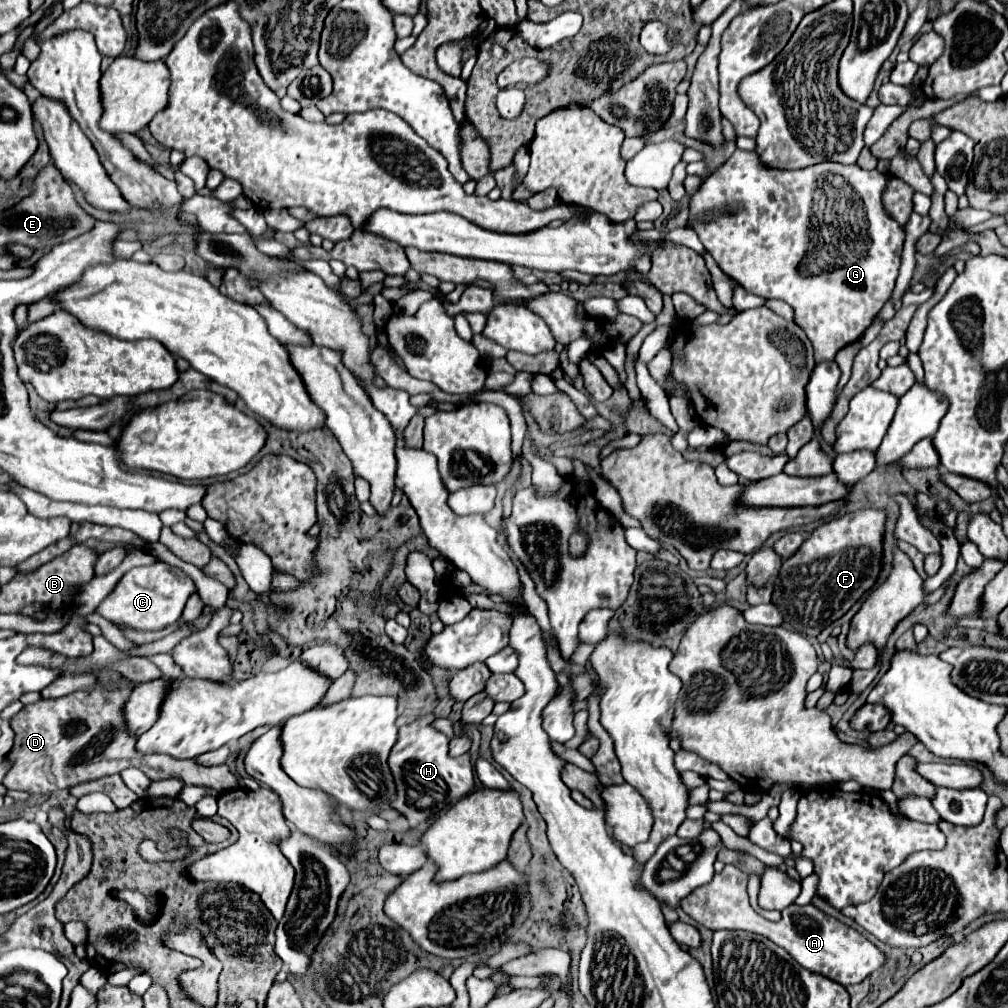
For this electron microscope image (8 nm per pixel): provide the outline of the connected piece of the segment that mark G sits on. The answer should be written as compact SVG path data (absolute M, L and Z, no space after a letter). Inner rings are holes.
M735 150L733 156L715 172L711 174L703 186L691 196L689 202L689 220L687 224L697 232L701 244L711 252L711 256L715 258L715 262L719 264L719 268L733 278L735 282L739 282L747 292L755 294L755 296L763 296L763 298L779 298L783 302L787 302L793 310L795 310L795 322L805 330L805 334L809 336L809 340L813 342L815 348L815 360L821 362L823 358L835 358L837 350L841 350L843 346L855 342L861 338L861 334L867 330L867 326L871 324L871 320L875 318L875 314L881 310L881 306L889 300L891 290L895 286L897 274L899 274L899 262L901 262L901 248L905 242L905 232L903 226L893 220L889 216L889 212L883 206L883 192L889 184L889 180L893 178L891 174L883 174L879 170L863 170L857 164L839 164L839 162L821 162L801 170L793 170L793 176L789 176L789 170L779 170L779 168L769 168L765 164L759 162L761 158L755 152L743 152L743 150ZM787 176L789 176L789 192L773 192L773 184L787 184ZM717 210L727 210L734 214L719 214L711 220L703 220L703 214L709 216L709 212L717 212Z

